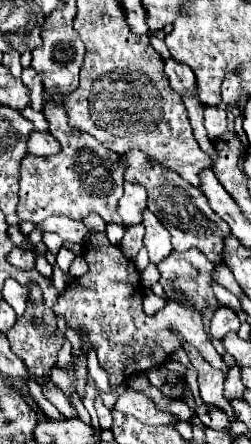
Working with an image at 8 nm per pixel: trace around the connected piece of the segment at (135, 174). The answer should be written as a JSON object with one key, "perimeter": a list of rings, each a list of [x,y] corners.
{"perimeter":[[[131,150],[125,154],[125,180],[135,182],[147,188],[147,208],[161,220],[161,224],[169,230],[171,242],[175,250],[189,250],[197,248],[201,250],[211,262],[221,262],[221,236],[225,230],[221,230],[221,224],[217,226],[217,214],[209,208],[207,198],[181,180],[177,172],[167,170],[163,166],[151,164],[151,160],[141,150]]]}

